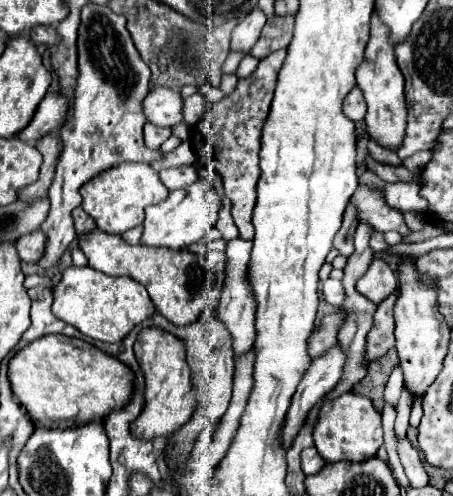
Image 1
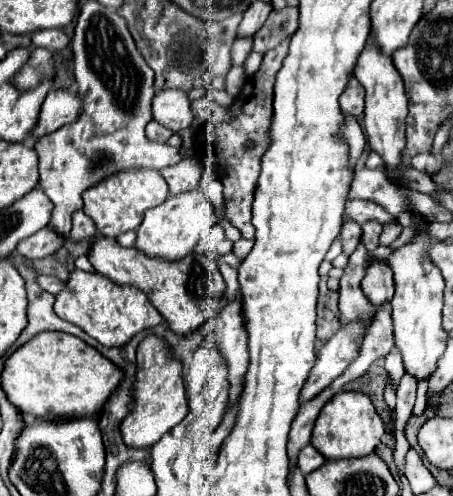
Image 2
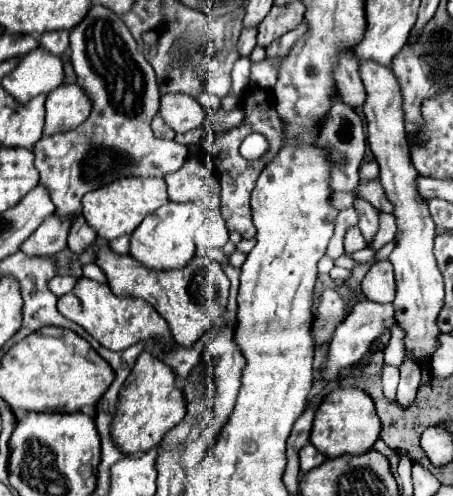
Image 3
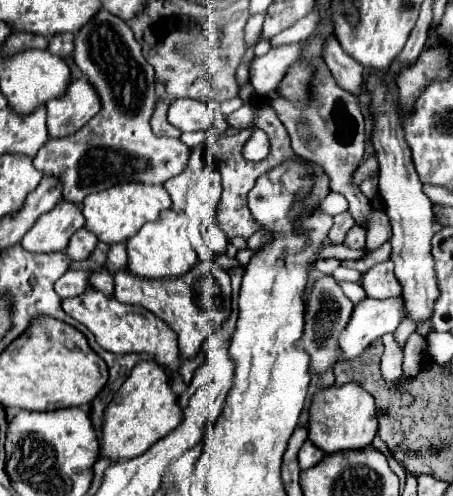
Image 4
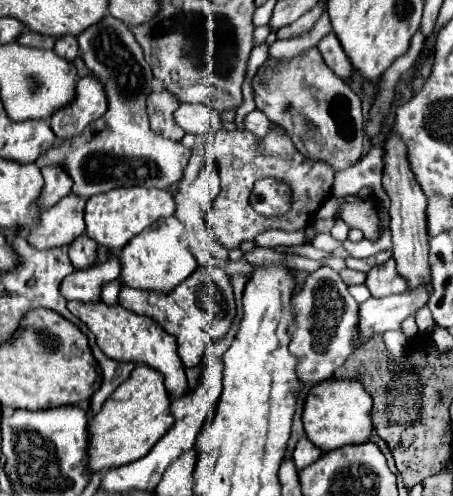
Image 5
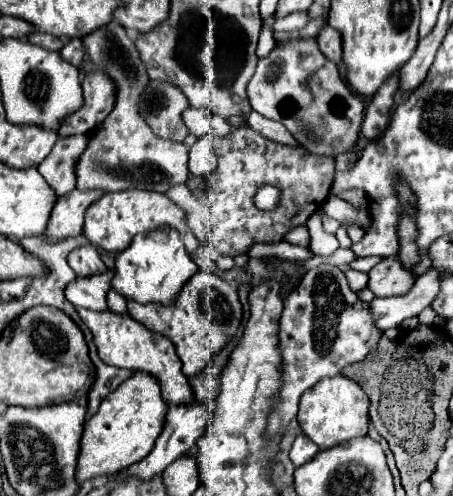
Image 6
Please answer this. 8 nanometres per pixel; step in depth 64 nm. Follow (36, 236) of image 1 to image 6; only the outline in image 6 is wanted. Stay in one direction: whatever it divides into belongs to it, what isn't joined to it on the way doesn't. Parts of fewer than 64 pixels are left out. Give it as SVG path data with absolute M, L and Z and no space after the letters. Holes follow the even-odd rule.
M74 188L66 196L60 196L60 200L56 202L52 216L48 220L46 236L52 242L64 240L68 236L78 236L82 232L84 212L88 210L88 206L92 206L92 202L100 200L100 196L104 196L104 194L106 192L100 192L100 190L80 192L78 188Z

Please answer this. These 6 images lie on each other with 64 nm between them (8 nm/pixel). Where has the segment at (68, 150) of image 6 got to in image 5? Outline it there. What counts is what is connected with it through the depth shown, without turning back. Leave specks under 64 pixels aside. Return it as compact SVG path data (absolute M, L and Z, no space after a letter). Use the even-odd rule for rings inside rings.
M48 164L48 168L42 168L42 176L44 176L44 192L38 204L42 206L42 210L48 210L60 198L72 192L72 180L68 180L68 172L64 172L60 164Z

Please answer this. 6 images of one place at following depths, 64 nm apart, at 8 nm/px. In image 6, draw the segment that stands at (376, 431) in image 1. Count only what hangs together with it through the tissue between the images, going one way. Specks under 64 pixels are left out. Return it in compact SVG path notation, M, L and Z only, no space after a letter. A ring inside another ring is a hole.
M346 376L324 378L300 398L298 424L320 450L326 450L368 432L368 404L368 396L358 384L354 384L354 380Z

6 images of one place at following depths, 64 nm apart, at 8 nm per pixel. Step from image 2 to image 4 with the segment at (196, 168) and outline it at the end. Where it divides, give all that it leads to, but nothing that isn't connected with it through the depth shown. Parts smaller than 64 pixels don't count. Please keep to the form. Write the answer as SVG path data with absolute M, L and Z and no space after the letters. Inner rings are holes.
M184 170L176 178L168 180L168 184L164 184L164 188L170 194L170 198L174 200L174 210L176 212L184 212L186 210L186 194L188 194L190 182L192 182L192 172Z

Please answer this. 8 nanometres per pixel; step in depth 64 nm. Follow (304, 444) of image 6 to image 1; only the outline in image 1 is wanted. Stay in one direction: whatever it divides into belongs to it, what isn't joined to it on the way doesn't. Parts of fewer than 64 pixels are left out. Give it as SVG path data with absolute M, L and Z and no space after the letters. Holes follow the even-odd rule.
M304 448L302 454L300 454L300 458L302 458L302 472L304 472L306 476L316 474L316 472L324 466L324 460L322 460L322 456L316 452L316 448Z

